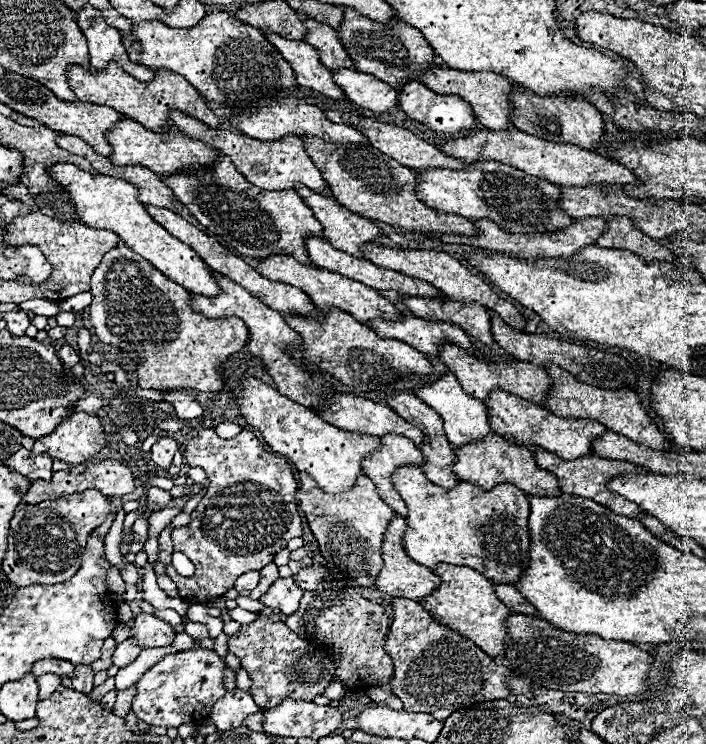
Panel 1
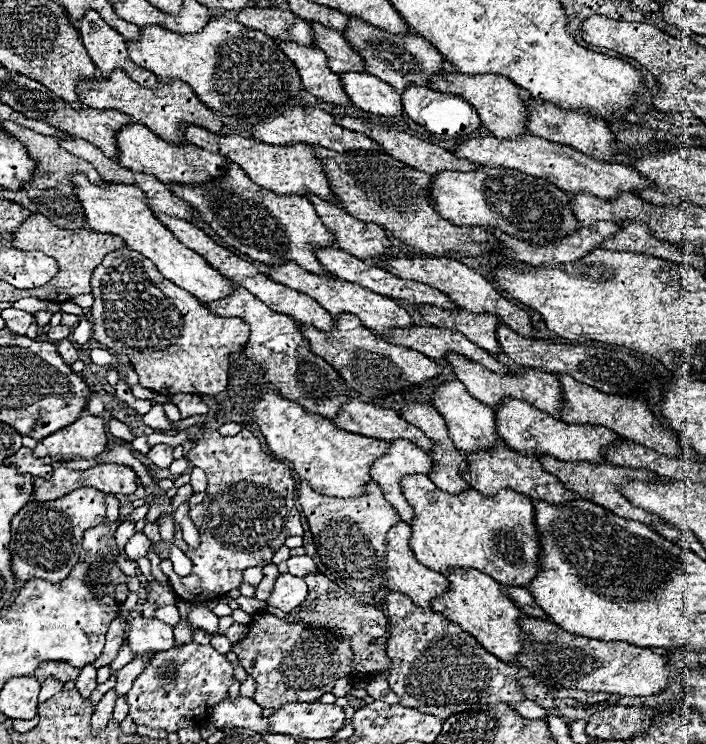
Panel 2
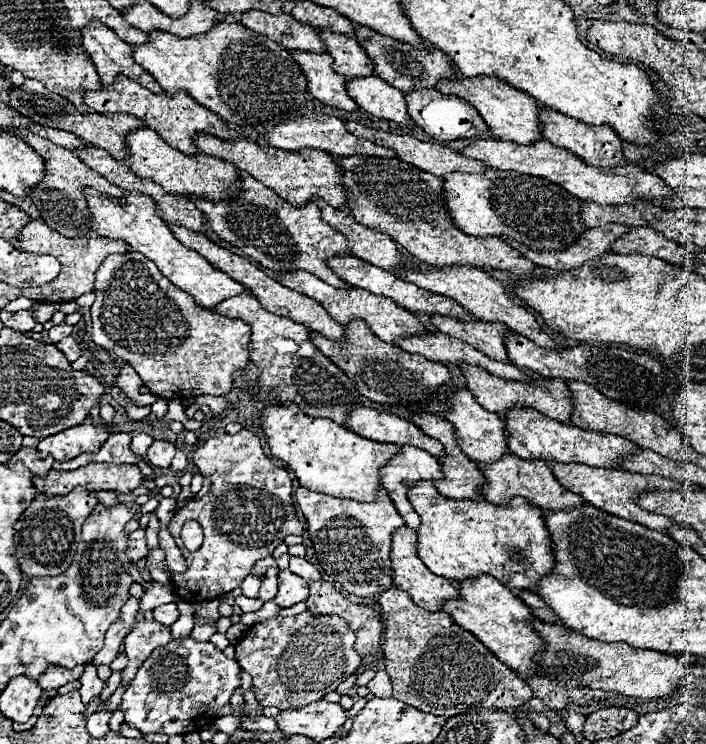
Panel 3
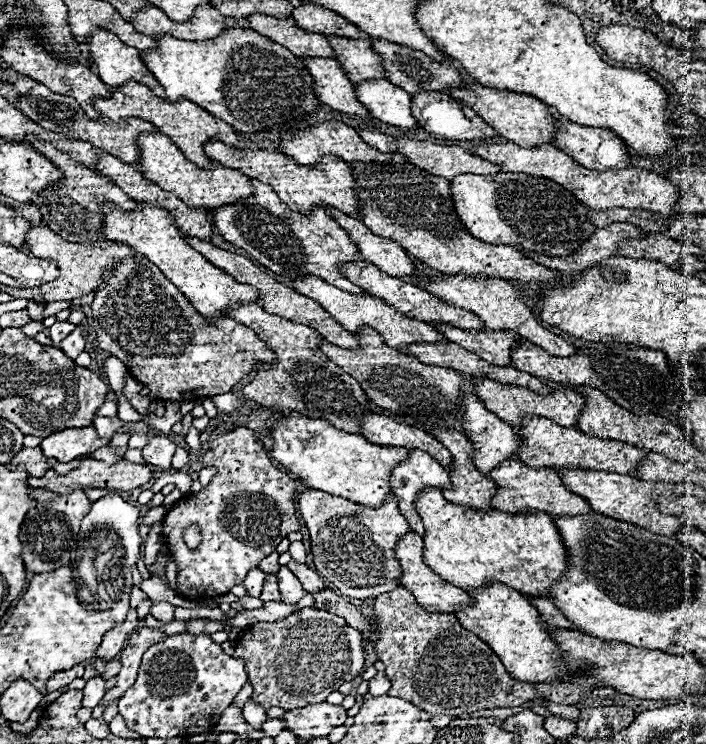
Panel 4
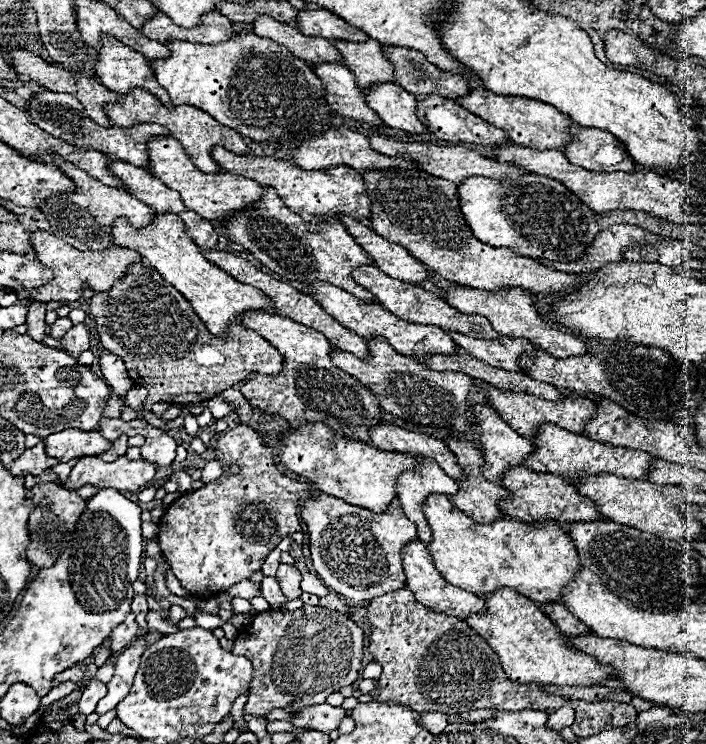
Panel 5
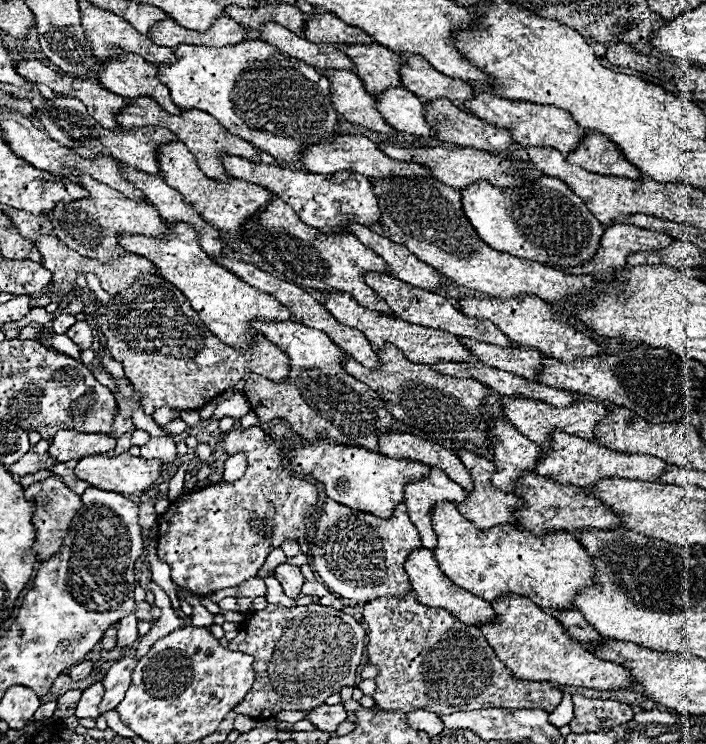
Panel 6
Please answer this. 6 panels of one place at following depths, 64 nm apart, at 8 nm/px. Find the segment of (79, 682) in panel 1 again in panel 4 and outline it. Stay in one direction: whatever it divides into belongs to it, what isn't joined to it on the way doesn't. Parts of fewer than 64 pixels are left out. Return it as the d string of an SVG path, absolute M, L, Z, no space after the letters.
M94 676L90 680L86 680L86 686L84 686L84 700L82 700L82 706L84 708L96 708L100 698L104 696L104 678L100 676Z

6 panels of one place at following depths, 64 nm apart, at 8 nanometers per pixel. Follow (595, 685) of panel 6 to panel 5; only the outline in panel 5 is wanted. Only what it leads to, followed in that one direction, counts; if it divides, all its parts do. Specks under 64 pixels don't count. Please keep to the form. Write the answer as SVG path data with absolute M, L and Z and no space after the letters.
M508 588L494 590L492 594L486 594L486 596L480 596L480 598L484 598L484 602L486 602L486 610L470 614L464 622L472 630L476 630L492 646L492 650L500 656L502 668L504 668L504 672L508 674L510 680L514 680L514 682L526 682L526 684L528 682L554 684L554 686L558 682L562 682L564 686L594 686L594 684L600 684L600 682L602 684L610 684L606 680L612 680L614 668L598 664L592 656L568 648L564 644L564 638L562 638L560 630L548 618L544 618L540 606L536 606L536 602L532 602L530 598L524 598L522 594L516 594L516 590L508 590Z

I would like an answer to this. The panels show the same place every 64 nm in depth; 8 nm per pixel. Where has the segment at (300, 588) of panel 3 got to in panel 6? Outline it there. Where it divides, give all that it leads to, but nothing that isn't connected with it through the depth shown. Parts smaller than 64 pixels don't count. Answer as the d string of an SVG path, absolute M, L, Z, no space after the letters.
M280 564L276 568L276 574L274 574L282 588L284 588L284 594L288 594L290 598L296 598L300 594L300 588L304 584L304 576L300 572L298 566L290 566L290 564Z

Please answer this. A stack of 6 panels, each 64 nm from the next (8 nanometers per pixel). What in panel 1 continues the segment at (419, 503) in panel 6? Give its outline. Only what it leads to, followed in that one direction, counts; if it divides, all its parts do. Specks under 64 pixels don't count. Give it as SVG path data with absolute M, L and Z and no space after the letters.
M386 434L380 438L380 450L374 450L364 458L364 474L372 478L376 492L382 496L382 500L392 506L392 510L400 516L406 516L406 506L400 498L400 494L392 486L392 474L402 464L414 464L422 466L424 456L416 448L416 444L410 438L398 436L398 434Z

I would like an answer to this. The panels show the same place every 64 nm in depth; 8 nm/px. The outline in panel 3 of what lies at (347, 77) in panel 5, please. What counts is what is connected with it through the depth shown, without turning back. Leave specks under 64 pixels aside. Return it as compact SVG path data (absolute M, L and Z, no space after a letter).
M288 50L302 68L308 92L328 106L336 106L348 112L358 110L358 104L346 92L346 78L332 70L332 58L328 54L308 54L304 50Z

